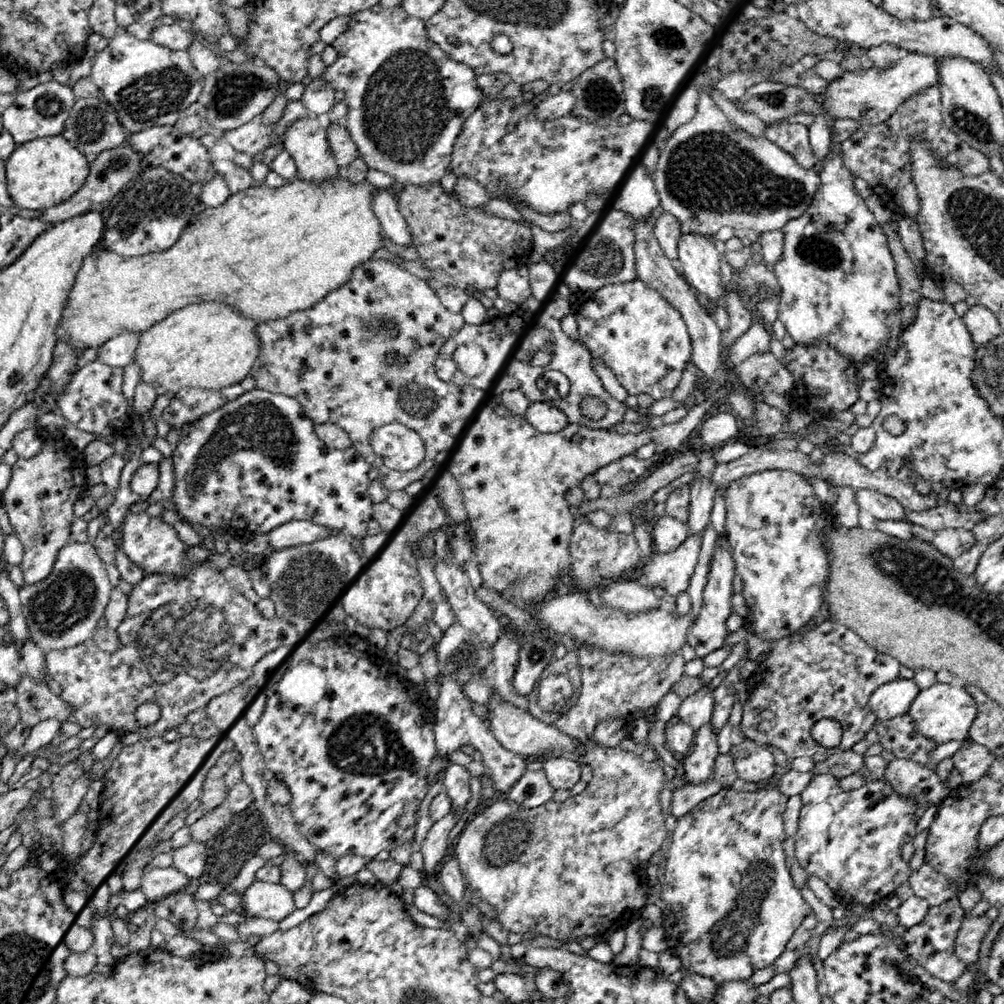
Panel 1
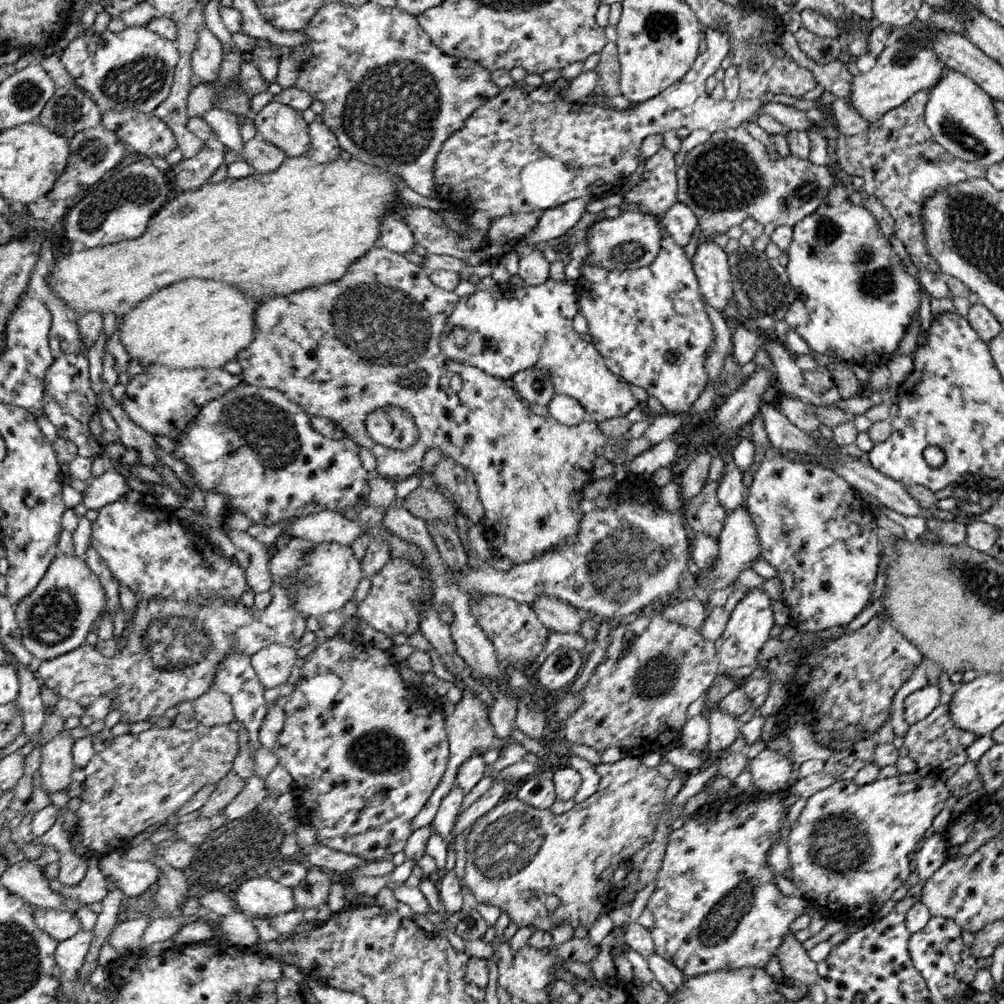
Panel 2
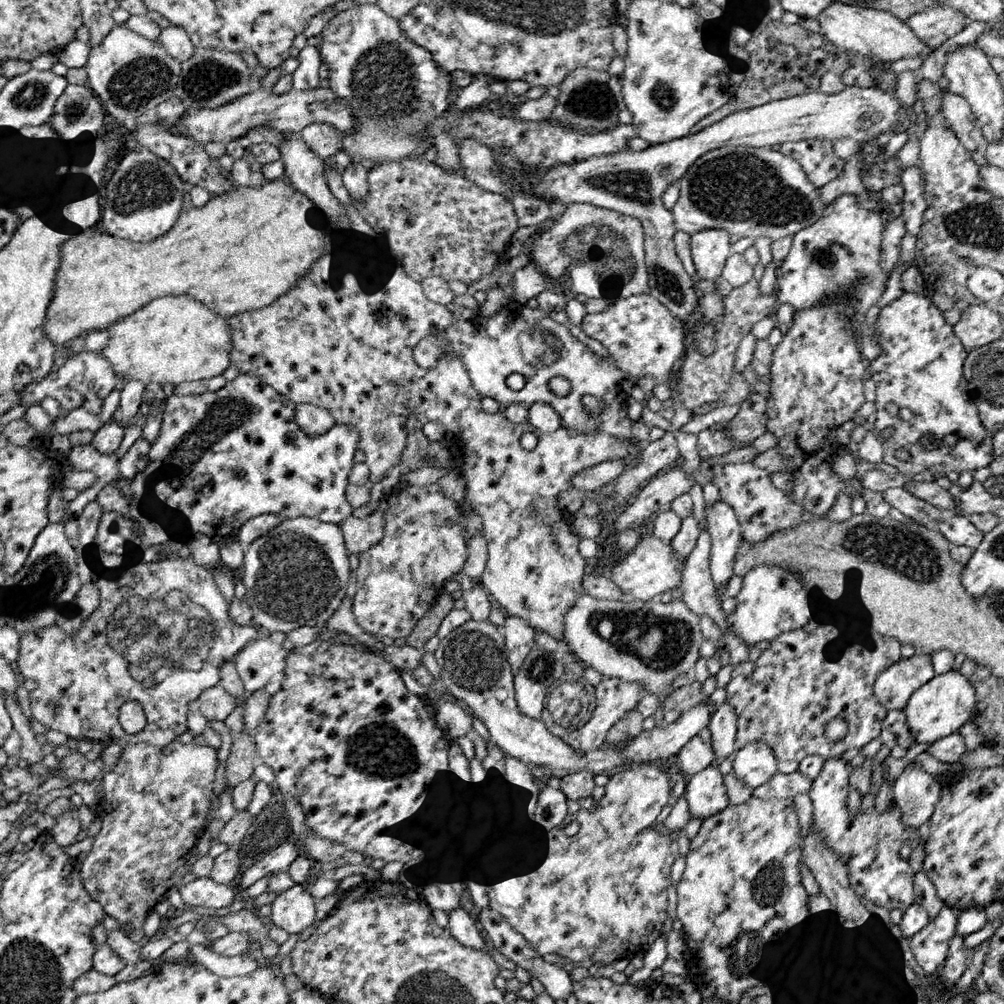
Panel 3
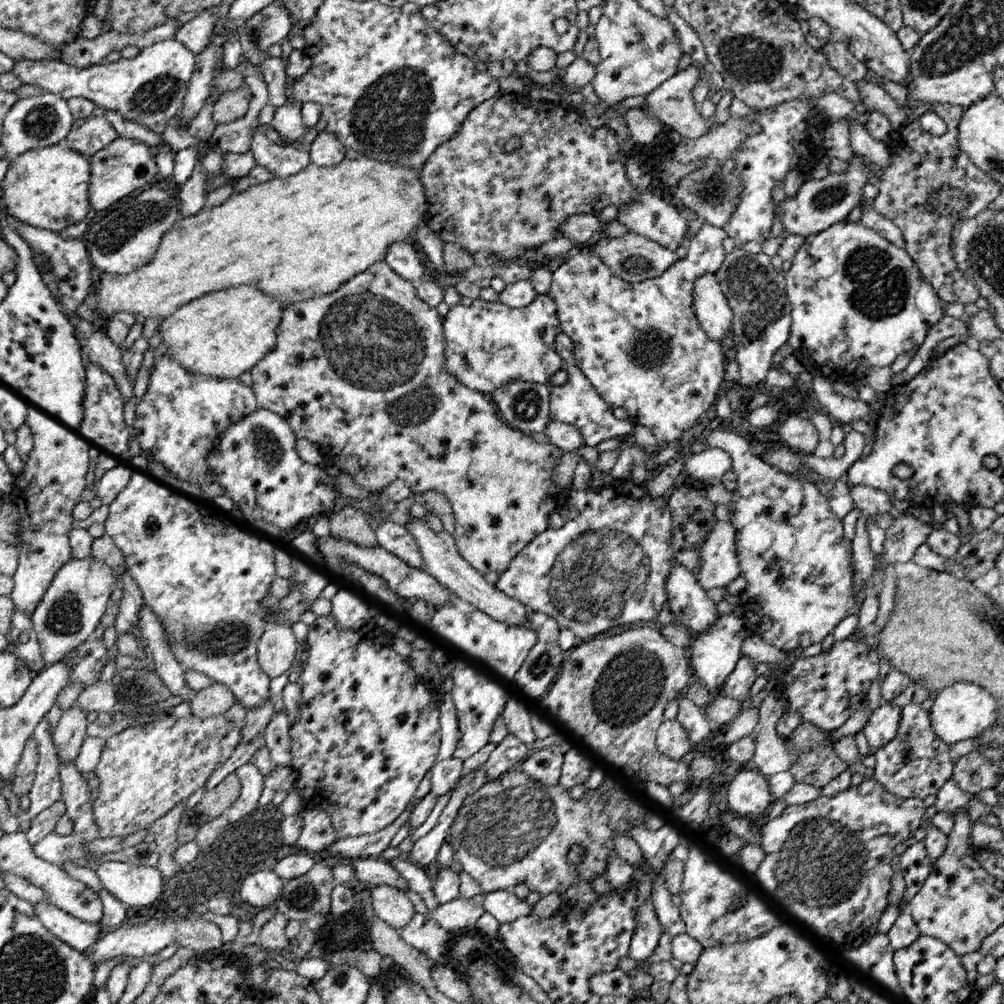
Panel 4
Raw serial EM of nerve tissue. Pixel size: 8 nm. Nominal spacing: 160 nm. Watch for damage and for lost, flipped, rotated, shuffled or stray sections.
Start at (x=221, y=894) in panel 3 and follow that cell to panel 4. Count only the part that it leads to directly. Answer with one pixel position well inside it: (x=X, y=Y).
(x=134, y=886)

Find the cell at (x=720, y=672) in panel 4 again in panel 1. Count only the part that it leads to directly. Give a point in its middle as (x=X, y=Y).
(x=708, y=632)

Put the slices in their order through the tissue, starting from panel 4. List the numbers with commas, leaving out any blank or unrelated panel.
4, 2, 1, 3

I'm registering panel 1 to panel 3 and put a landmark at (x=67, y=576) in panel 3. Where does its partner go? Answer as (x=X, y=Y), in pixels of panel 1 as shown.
(x=94, y=582)

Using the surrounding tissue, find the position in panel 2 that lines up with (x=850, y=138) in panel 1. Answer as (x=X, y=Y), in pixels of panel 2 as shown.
(x=844, y=139)

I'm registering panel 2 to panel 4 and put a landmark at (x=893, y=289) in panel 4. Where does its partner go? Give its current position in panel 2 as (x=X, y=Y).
(x=887, y=277)

